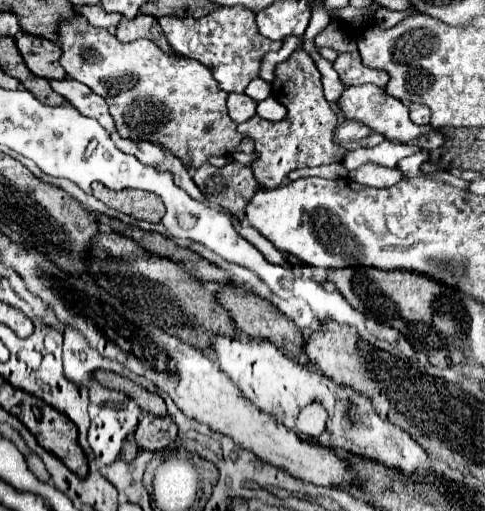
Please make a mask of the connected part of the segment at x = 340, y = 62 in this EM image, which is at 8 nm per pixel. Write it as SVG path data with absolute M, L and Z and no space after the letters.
M345 52L345 54L339 54L337 60L333 62L333 68L339 74L339 80L343 82L343 86L357 86L357 84L371 82L379 88L385 88L385 82L389 82L389 74L363 66L357 54L359 52Z

